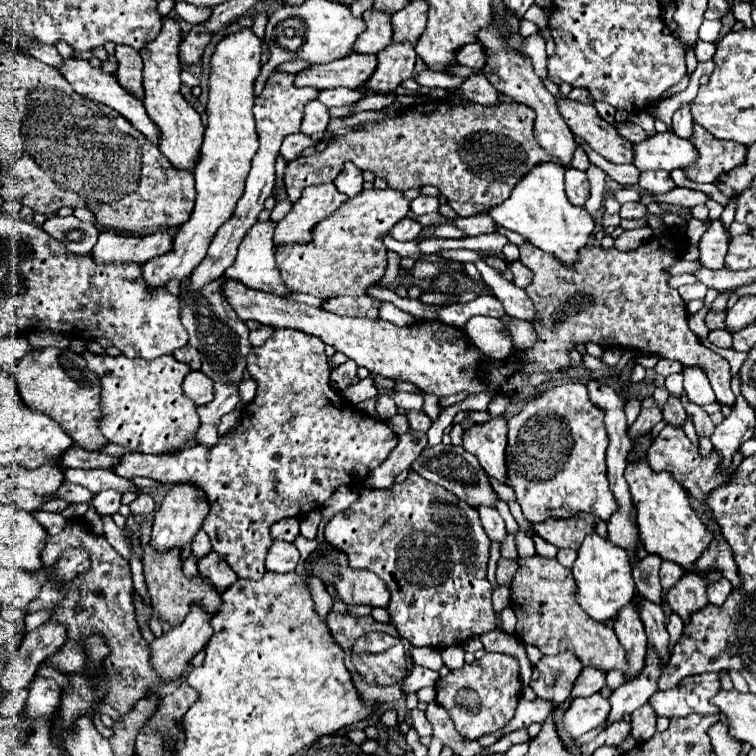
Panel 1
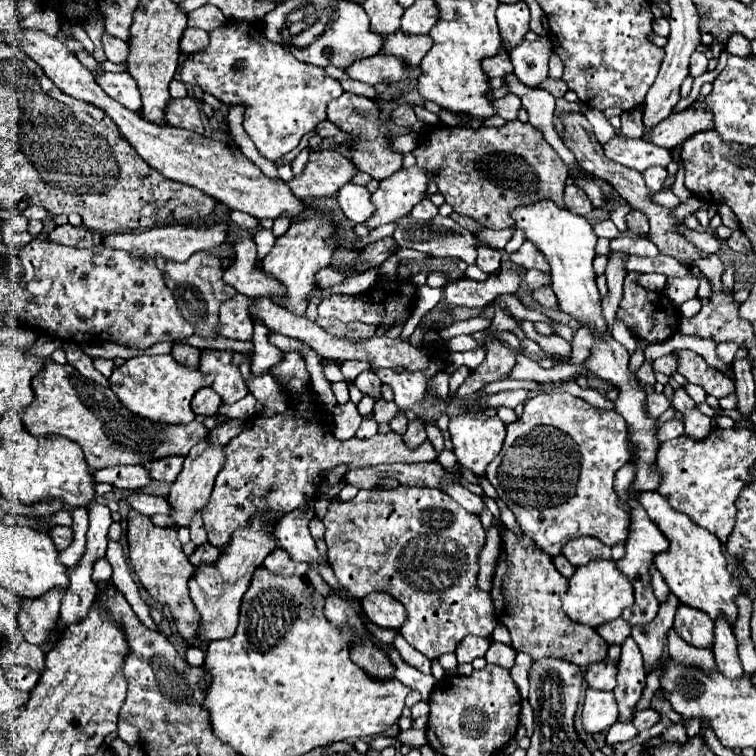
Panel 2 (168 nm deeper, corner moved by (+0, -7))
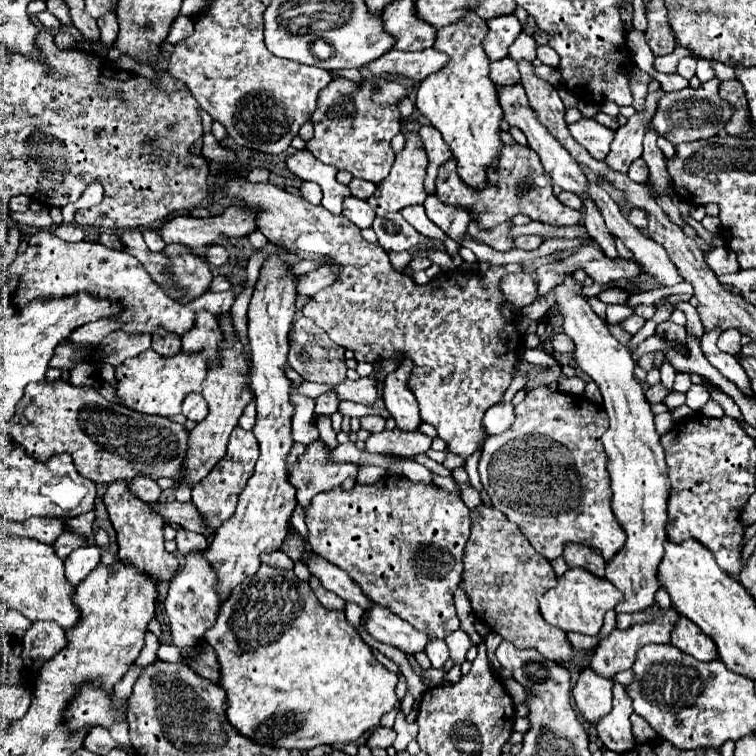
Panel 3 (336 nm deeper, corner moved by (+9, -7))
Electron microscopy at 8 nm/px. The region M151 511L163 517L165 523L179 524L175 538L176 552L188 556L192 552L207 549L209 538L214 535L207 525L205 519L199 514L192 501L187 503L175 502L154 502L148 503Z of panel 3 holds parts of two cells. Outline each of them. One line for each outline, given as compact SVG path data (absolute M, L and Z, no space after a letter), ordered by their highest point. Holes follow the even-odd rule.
M156 501L148 503L148 507L151 508L151 511L156 512L156 515L163 517L165 523L179 524L180 528L204 534L208 538L214 535L214 531L205 525L205 519L199 514L192 501L187 503Z
M180 528L177 531L175 543L176 552L186 557L192 552L200 551L203 553L203 550L207 549L209 538L205 537L204 534Z

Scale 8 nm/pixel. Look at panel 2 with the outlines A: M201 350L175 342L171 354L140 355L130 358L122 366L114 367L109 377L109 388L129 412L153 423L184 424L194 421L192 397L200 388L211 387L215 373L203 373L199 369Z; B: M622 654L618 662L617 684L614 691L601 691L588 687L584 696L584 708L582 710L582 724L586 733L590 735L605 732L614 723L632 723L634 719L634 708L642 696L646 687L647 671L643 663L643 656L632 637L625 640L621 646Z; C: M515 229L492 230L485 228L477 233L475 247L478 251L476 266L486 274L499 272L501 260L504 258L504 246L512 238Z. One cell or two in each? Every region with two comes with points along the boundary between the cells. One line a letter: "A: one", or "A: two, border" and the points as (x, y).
A: two, border (171, 354), (183, 365), (198, 367)
B: two, border (613, 691), (618, 710), (617, 720)
C: two, border (477, 241), (486, 243), (502, 252)

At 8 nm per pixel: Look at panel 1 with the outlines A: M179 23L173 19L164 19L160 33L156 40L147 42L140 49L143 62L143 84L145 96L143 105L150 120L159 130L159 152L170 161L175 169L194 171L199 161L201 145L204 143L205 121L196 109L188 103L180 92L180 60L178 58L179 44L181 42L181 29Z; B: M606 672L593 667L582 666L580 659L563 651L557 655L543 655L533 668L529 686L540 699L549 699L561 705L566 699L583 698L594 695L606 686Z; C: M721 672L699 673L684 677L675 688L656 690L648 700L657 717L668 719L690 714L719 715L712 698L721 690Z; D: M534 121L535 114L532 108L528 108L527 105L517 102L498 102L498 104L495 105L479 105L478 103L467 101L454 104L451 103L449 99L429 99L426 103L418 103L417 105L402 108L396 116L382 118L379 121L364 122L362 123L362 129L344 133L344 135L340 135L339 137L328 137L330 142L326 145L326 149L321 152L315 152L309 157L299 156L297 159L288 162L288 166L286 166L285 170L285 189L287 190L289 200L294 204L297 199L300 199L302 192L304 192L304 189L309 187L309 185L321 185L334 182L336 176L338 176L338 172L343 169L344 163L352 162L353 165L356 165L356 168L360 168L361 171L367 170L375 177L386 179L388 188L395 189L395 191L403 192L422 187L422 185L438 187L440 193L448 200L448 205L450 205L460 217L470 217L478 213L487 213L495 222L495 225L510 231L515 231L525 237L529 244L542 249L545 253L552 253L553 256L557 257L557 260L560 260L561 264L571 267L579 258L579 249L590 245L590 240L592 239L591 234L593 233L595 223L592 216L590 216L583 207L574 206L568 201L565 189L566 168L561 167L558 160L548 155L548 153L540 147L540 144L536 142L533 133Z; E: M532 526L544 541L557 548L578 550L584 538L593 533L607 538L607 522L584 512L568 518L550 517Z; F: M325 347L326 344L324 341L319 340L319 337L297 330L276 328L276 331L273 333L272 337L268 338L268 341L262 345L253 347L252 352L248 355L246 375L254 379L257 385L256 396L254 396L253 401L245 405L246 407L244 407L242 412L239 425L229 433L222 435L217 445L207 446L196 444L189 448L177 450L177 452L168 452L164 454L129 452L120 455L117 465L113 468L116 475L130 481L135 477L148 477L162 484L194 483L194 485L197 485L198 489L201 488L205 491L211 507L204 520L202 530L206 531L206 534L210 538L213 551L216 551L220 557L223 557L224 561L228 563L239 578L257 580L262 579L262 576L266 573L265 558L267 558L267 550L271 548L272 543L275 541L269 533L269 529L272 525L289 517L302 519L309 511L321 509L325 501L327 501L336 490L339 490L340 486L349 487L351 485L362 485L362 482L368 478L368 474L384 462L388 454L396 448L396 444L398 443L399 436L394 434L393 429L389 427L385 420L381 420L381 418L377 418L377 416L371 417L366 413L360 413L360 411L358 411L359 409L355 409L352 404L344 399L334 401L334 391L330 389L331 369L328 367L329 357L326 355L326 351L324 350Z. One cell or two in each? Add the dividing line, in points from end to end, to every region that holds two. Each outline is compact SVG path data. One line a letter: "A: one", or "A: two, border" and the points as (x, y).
A: one
B: two, border (583, 666), (571, 686), (571, 696)
C: one
D: two, border (558, 164), (550, 160), (541, 161), (536, 164), (511, 189), (505, 200), (486, 212)
E: one
F: one

